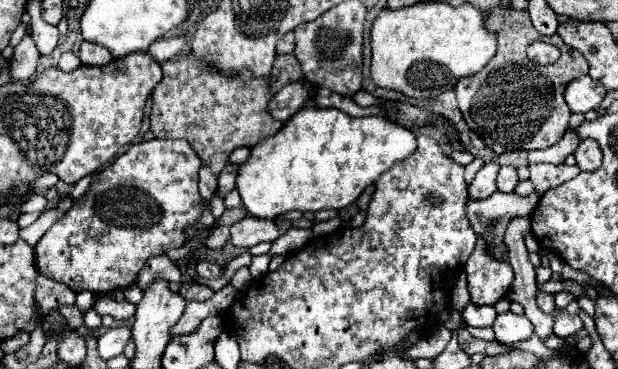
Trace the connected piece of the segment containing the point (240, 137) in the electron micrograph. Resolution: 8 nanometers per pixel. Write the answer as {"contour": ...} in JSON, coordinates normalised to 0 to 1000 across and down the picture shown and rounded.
{"contour":[[[311,138],[291,144],[282,165],[265,165],[262,192],[265,209],[246,252],[243,355],[252,377],[301,377],[327,431],[324,528],[330,539],[330,577],[324,583],[324,610],[304,621],[304,648],[311,648],[324,621],[346,604],[340,539],[350,523],[353,474],[369,442],[372,409],[392,393],[408,398],[417,382],[447,366],[456,328],[443,322],[434,301],[434,279],[443,263],[437,247],[437,203],[421,209],[421,220],[414,220],[414,209],[395,209],[395,198],[388,198],[388,209],[362,209],[343,198],[343,187],[330,187],[330,176],[311,154]]]}

